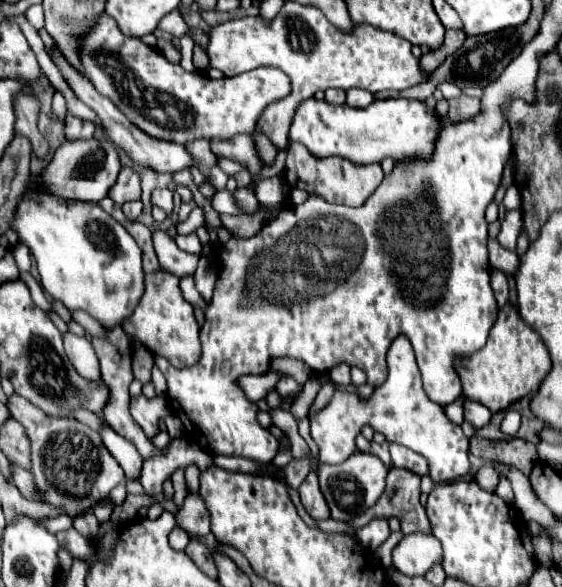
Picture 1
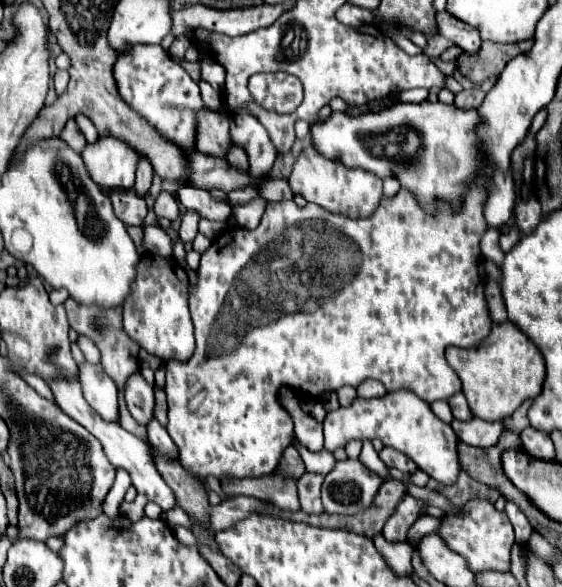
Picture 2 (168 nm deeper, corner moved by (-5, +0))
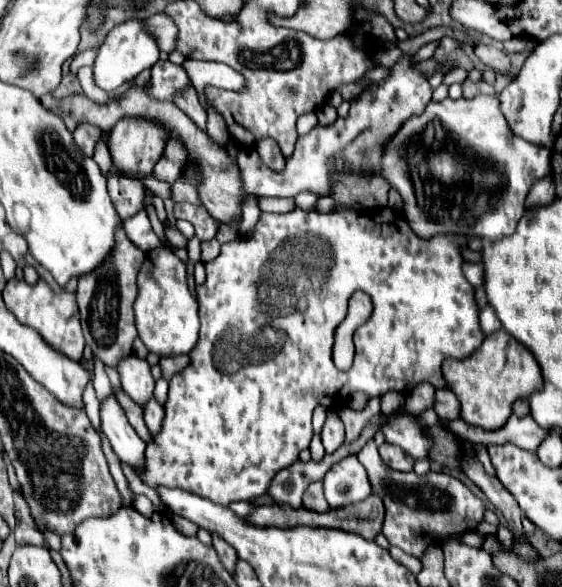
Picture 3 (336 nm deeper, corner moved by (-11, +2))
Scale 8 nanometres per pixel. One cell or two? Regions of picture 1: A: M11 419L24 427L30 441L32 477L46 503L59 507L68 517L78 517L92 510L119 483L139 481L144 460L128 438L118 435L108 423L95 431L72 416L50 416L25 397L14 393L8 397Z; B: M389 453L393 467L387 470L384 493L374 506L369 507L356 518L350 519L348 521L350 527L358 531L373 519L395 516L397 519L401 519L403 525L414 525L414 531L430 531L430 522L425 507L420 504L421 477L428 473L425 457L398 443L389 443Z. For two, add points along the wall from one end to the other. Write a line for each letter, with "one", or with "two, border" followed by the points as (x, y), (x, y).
A: two, border (99, 431), (103, 445), (123, 470), (125, 480)
B: two, border (393, 466), (412, 470), (420, 477)

